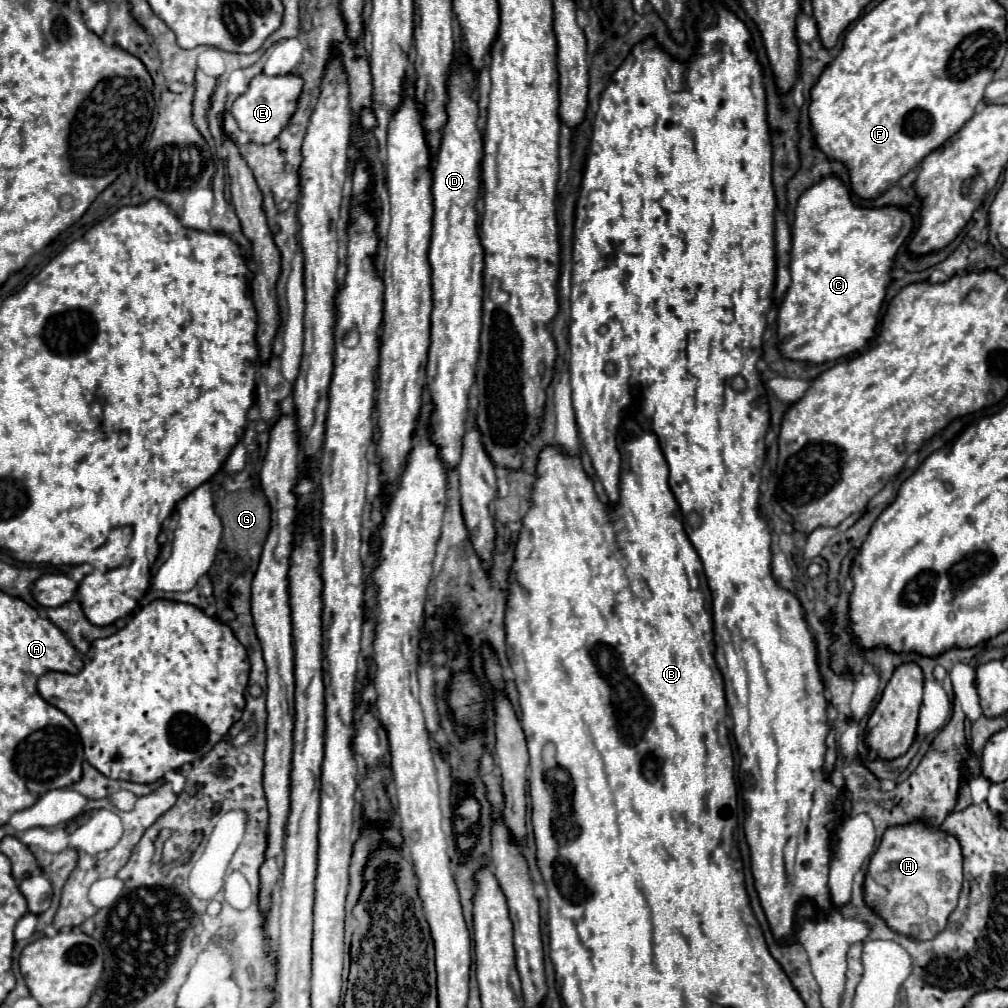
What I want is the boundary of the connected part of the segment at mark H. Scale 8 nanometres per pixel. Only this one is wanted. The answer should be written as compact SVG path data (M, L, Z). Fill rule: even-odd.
M914 819L904 825L892 825L884 831L884 837L870 859L866 879L864 879L864 903L874 909L884 923L910 939L928 941L942 933L948 925L948 917L958 905L958 895L962 891L962 851L954 835L940 829L932 829L924 819Z

